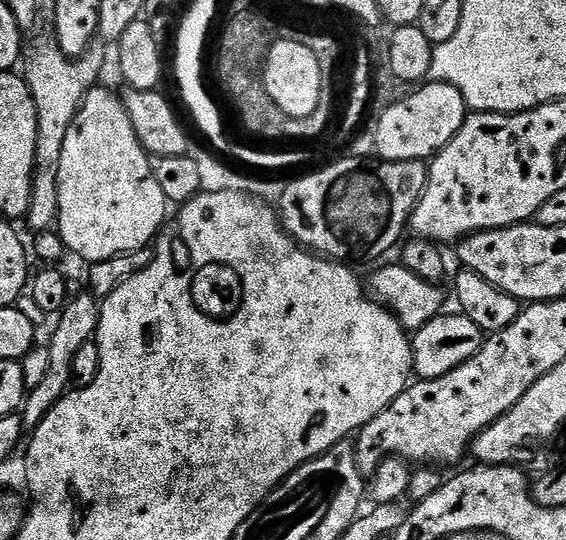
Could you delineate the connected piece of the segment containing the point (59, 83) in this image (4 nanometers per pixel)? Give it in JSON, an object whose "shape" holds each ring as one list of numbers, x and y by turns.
{"shape":[[52,39,37,40,28,45,23,56,23,75,29,83,33,101,37,107,37,141,35,158,37,171,33,174,33,193,27,223,30,233,50,231,56,225,59,210,59,158,63,158,63,138,71,130,71,122,81,109,85,95,98,83,97,75,101,72,100,47,94,46,82,56,70,58,57,48]]}

